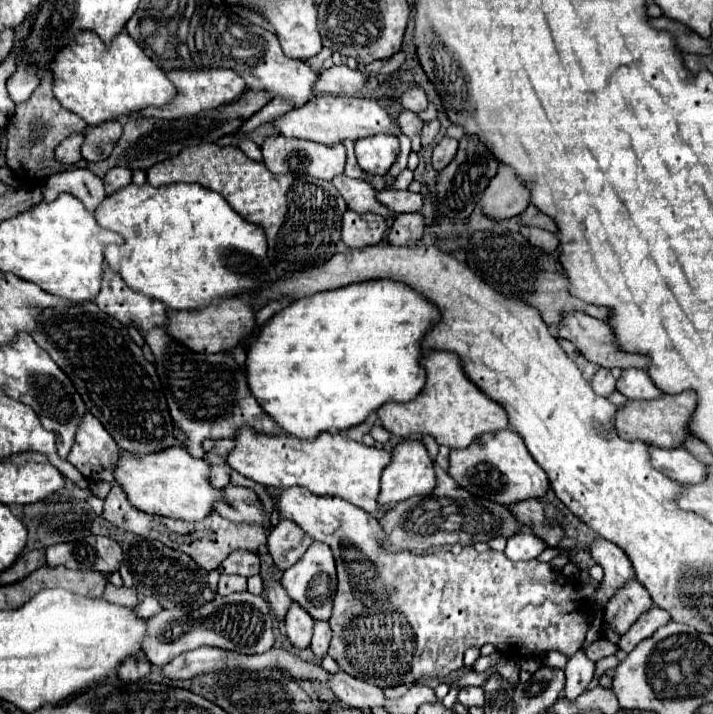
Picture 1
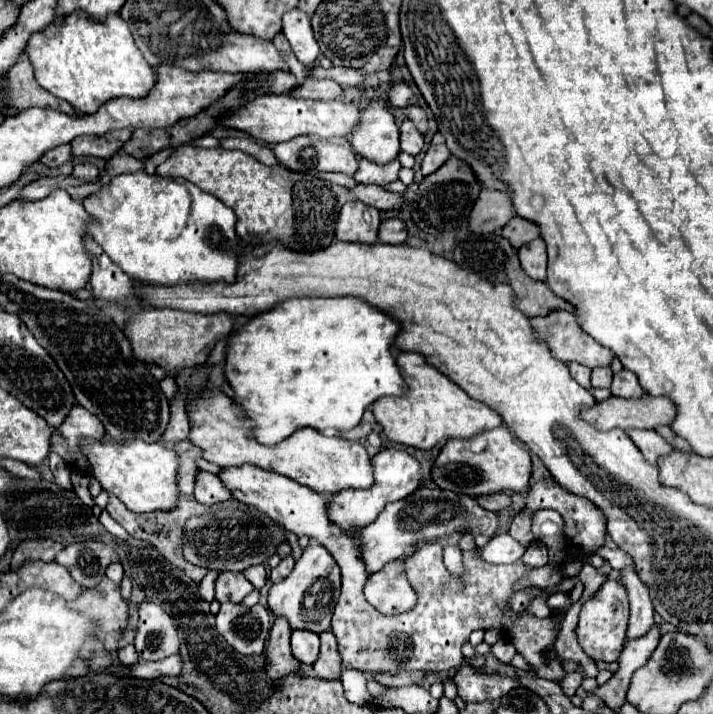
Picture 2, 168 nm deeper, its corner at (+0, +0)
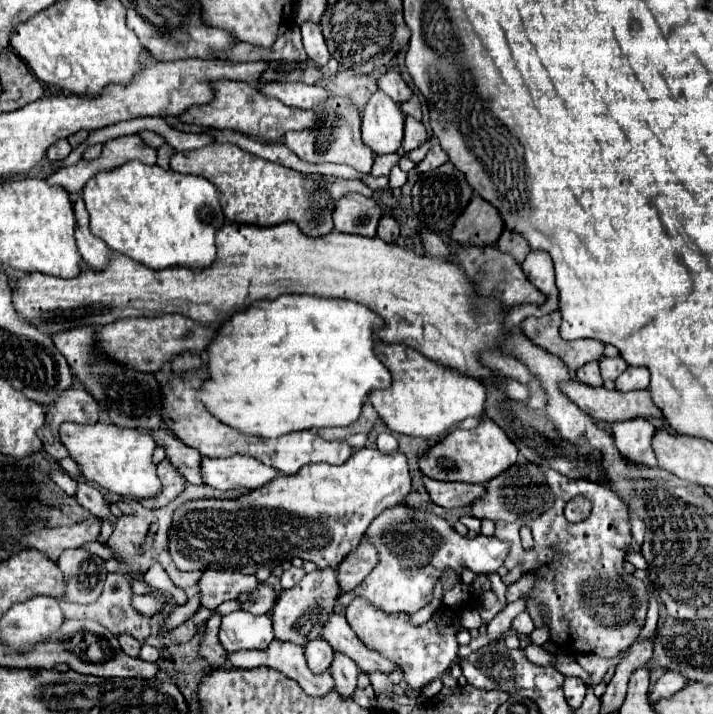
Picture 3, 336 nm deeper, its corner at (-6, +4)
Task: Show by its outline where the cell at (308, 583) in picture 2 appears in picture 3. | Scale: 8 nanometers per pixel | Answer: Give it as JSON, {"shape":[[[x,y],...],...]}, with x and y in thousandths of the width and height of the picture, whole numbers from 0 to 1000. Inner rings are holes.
{"shape":[[[443,797],[435,805],[404,828],[396,828],[384,853],[381,853],[381,875],[384,892],[390,898],[407,898],[412,903],[426,906],[432,898],[449,892],[452,875],[460,870],[460,861],[468,856],[474,842],[474,817],[471,817],[471,797]]]}

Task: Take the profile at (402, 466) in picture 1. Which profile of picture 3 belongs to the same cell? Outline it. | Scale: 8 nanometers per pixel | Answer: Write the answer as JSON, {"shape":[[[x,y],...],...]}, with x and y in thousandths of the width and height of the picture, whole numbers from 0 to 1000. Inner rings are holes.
{"shape":[[[505,629],[499,632],[482,651],[460,651],[460,648],[440,648],[440,651],[429,651],[426,657],[421,657],[418,665],[412,668],[401,668],[401,665],[390,665],[387,674],[381,674],[381,679],[370,679],[365,685],[356,685],[345,693],[337,693],[334,699],[275,699],[275,702],[261,702],[258,707],[252,707],[247,716],[244,716],[244,727],[241,727],[241,738],[238,738],[238,746],[236,746],[236,772],[247,789],[247,794],[252,800],[289,800],[289,797],[309,797],[309,800],[337,800],[337,803],[348,803],[348,805],[356,805],[362,800],[362,794],[390,794],[390,791],[398,791],[404,786],[410,786],[412,780],[421,780],[426,786],[438,786],[443,789],[446,797],[457,797],[460,791],[466,794],[474,794],[477,786],[494,775],[494,769],[499,769],[499,763],[505,763],[505,755],[513,744],[513,738],[519,735],[522,727],[527,727],[539,713],[555,707],[555,704],[564,704],[569,699],[569,693],[575,690],[578,685],[578,671],[575,671],[575,662],[572,662],[572,648],[569,648],[569,640],[555,632],[550,637],[539,637],[533,634],[530,629]]]}

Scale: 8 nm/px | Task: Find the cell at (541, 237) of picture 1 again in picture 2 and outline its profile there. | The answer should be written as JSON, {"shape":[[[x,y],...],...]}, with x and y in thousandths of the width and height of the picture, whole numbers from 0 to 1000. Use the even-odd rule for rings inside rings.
{"shape":[[[757,332],[732,343],[727,352],[727,360],[741,388],[766,391],[766,363],[769,360],[766,360],[766,340]]]}

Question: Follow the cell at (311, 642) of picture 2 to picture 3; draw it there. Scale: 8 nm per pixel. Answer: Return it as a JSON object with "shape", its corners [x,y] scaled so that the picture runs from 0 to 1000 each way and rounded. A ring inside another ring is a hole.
{"shape":[[[454,895],[435,898],[426,906],[426,912],[429,912],[429,926],[432,926],[432,934],[438,937],[438,943],[454,943],[466,931],[468,912]]]}

